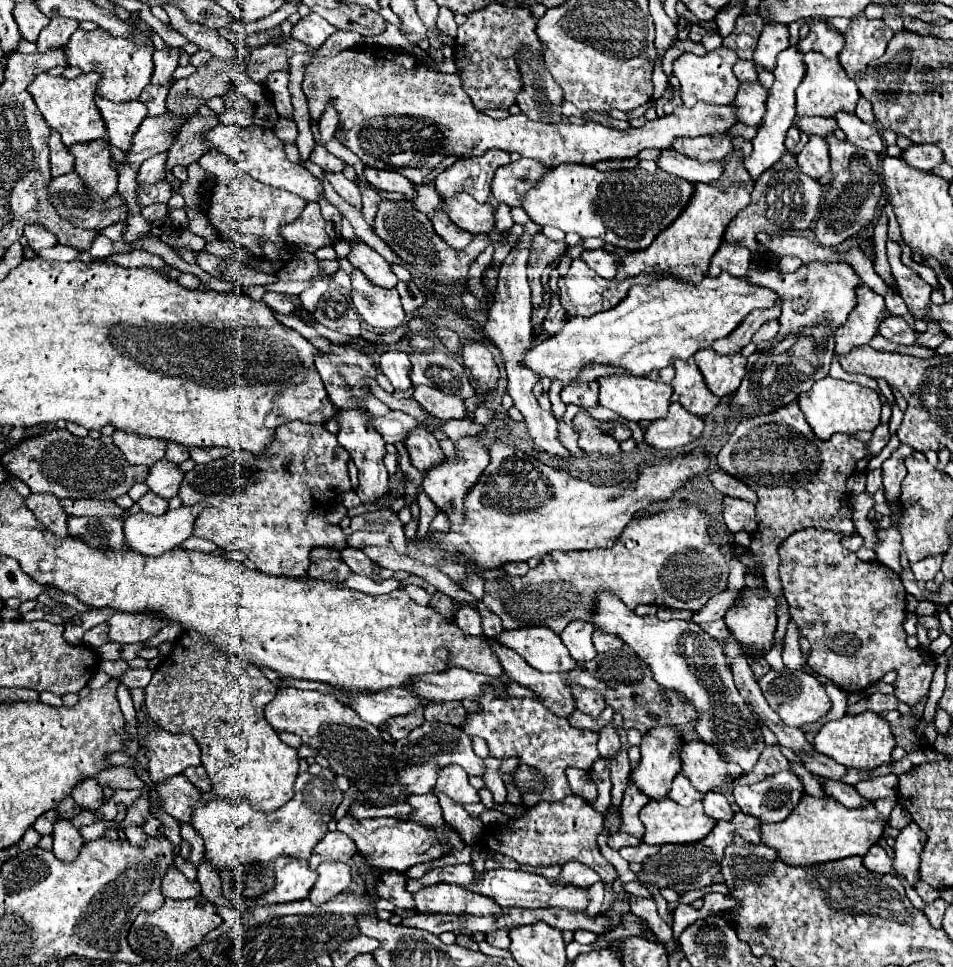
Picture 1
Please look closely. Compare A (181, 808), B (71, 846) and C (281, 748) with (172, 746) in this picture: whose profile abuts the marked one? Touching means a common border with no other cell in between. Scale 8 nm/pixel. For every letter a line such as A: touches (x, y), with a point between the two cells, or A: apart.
A: touches (169, 778)
B: apart
C: touches (186, 735)

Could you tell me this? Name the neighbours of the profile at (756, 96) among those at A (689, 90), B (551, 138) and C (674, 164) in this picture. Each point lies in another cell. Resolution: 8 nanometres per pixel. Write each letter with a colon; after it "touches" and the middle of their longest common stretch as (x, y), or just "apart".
A: touches (736, 93)
B: touches (733, 112)
C: apart

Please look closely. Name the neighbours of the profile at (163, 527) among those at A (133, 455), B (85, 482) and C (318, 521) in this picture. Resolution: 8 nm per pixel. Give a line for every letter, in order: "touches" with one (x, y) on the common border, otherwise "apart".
A: apart
B: apart
C: touches (197, 515)

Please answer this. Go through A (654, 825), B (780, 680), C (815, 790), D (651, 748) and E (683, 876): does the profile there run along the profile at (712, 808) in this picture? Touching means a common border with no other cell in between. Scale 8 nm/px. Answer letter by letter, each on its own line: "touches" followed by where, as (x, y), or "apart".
A: touches (705, 813)
B: apart
C: apart
D: apart
E: touches (725, 819)

